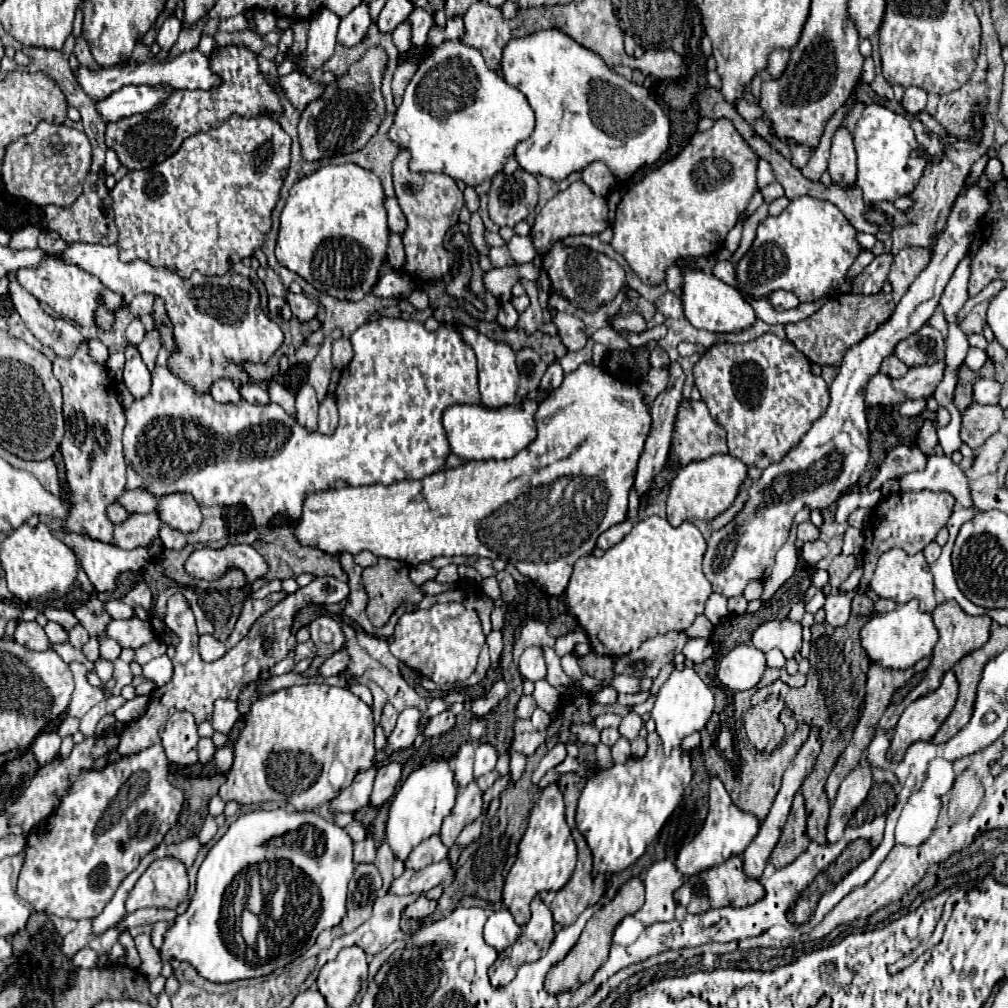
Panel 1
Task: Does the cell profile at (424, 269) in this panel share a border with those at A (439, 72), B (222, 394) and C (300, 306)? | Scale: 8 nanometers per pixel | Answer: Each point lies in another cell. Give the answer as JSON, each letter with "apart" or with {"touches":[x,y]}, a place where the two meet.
{"A":{"touches":[425,171]},"B":"apart","C":"apart"}

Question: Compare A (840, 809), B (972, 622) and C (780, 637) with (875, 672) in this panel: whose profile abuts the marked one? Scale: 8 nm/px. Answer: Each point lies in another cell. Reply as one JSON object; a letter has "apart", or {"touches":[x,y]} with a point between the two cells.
{"A":{"touches":[841,782]},"B":{"touches":[881,716]},"C":"apart"}

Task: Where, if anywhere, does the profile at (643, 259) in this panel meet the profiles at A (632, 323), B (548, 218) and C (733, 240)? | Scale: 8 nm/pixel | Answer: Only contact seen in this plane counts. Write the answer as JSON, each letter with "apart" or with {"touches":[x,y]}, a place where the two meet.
{"A":"apart","B":{"touches":[608,210]},"C":{"touches":[729,231]}}

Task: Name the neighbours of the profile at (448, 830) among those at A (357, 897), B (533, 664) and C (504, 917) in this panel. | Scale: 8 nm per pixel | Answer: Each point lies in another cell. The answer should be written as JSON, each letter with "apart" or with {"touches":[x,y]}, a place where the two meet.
{"A":"apart","B":"apart","C":"apart"}

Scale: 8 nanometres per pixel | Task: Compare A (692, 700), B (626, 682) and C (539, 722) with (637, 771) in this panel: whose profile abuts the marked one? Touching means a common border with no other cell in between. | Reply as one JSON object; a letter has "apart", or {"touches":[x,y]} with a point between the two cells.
{"A":{"touches":[662,745]},"B":"apart","C":"apart"}

